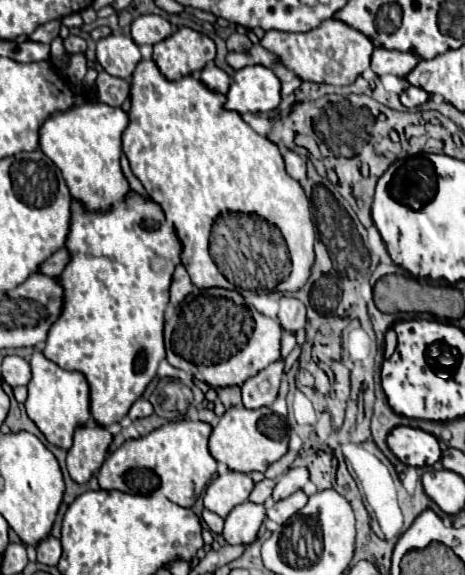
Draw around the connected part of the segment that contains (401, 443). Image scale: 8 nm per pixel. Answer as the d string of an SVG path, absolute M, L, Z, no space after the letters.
M404 425L394 427L388 433L388 447L402 463L412 467L432 467L442 455L434 435Z

